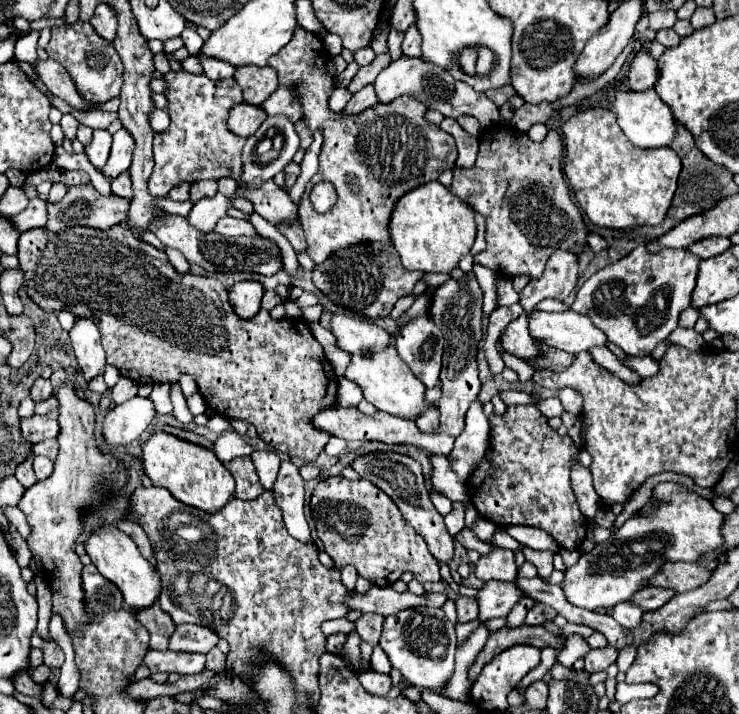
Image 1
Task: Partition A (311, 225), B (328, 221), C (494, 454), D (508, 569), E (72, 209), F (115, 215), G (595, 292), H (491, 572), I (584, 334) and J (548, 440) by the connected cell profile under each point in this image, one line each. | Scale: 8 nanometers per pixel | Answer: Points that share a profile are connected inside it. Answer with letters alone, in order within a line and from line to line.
A B
C J
D H
E F
G
I

